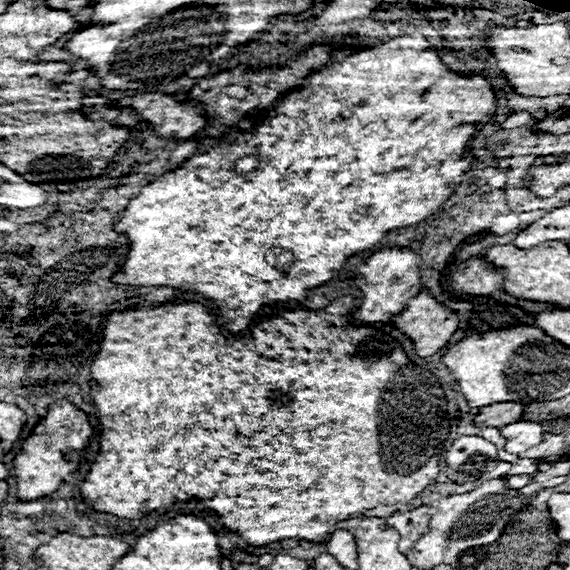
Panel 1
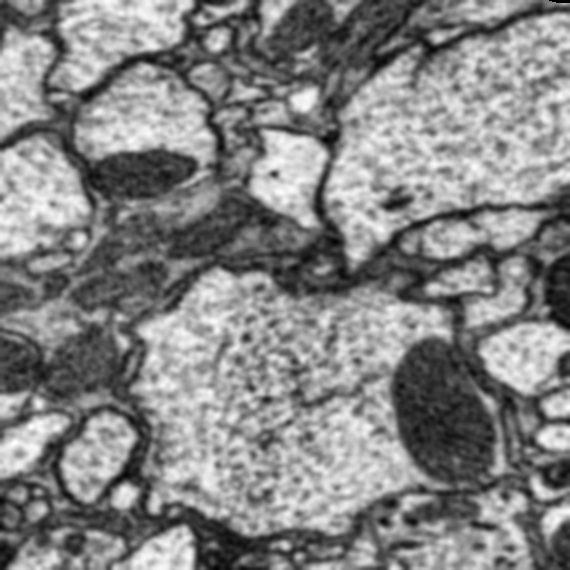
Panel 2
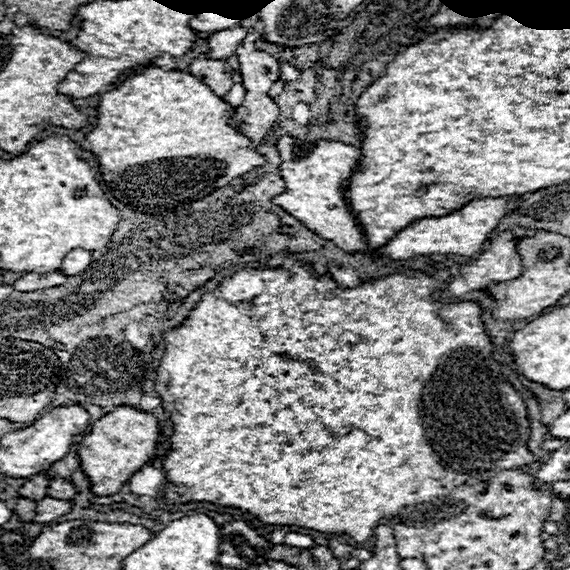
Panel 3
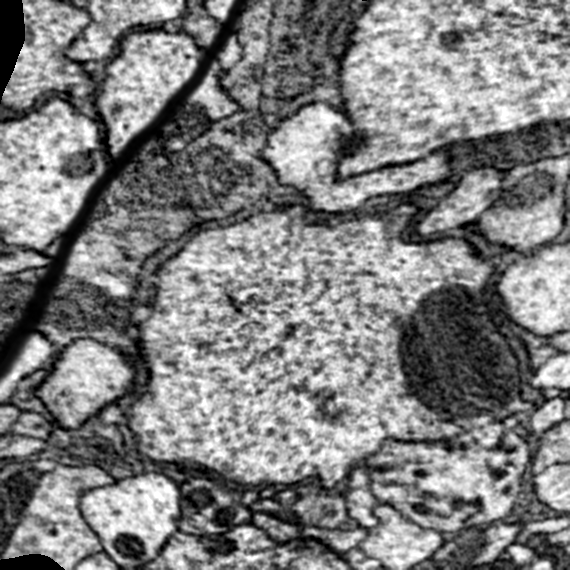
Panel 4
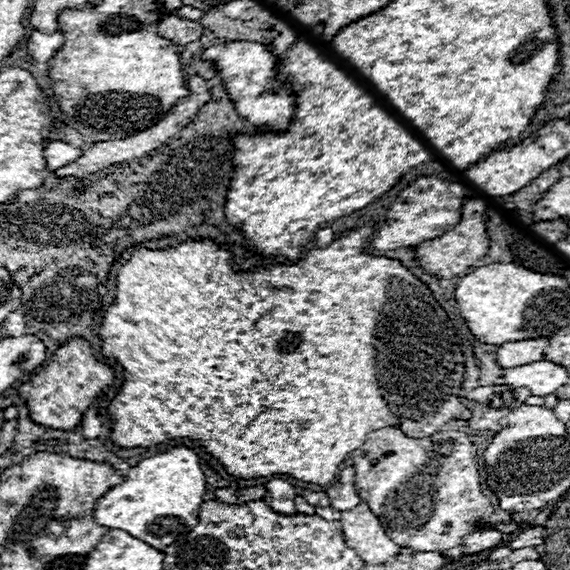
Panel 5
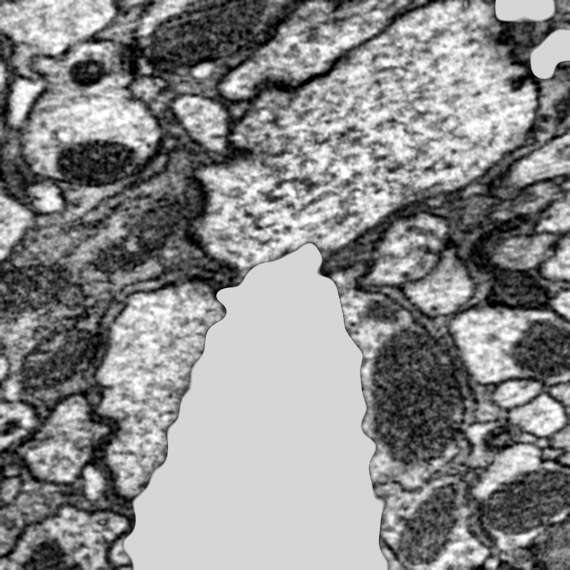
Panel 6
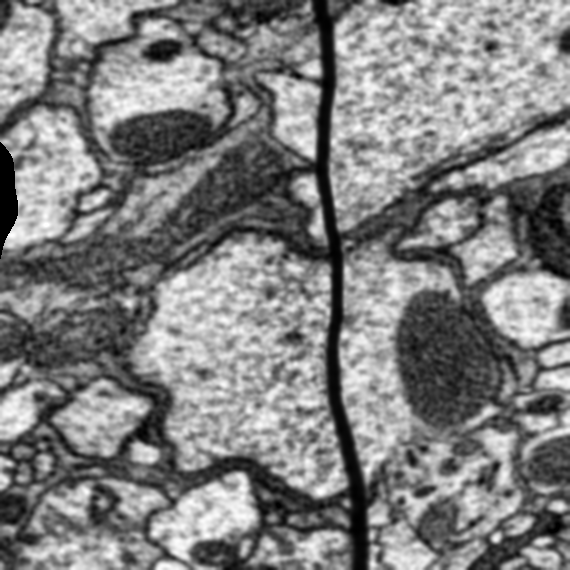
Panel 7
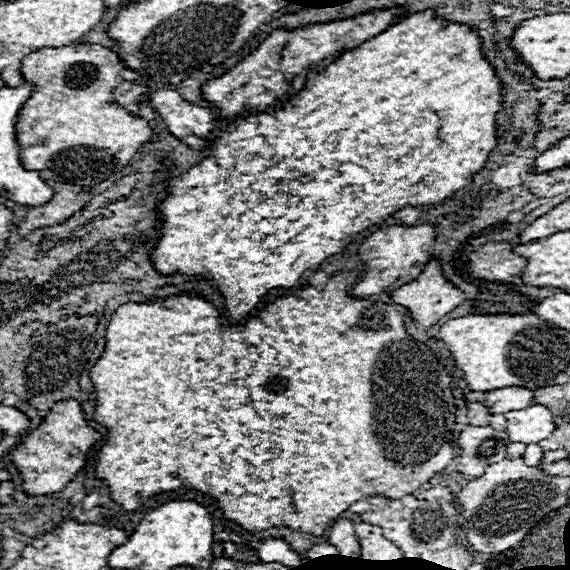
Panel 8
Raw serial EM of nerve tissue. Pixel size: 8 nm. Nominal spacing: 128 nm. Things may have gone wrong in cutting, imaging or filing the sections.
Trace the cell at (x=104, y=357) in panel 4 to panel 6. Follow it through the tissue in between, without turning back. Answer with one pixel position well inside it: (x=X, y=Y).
(x=58, y=452)

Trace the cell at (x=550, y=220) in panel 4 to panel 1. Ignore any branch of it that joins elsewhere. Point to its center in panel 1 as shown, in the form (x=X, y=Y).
(x=428, y=322)

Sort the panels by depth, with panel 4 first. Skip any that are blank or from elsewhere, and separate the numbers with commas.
4, 3, 2, 7, 5, 6, 8, 1

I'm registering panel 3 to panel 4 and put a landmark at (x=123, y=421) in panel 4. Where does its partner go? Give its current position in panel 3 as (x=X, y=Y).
(x=164, y=475)

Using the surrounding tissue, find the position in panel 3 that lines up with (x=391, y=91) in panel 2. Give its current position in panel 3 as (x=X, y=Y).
(x=388, y=90)

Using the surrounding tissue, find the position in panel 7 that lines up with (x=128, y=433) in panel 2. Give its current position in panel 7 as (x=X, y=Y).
(x=149, y=388)

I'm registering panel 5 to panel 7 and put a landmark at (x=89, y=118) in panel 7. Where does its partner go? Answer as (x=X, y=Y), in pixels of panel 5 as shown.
(x=59, y=87)

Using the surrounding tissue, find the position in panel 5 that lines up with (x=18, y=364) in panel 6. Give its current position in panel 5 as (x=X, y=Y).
(x=21, y=303)

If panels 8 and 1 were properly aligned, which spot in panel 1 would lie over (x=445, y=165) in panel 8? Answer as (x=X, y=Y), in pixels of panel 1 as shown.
(x=444, y=173)

